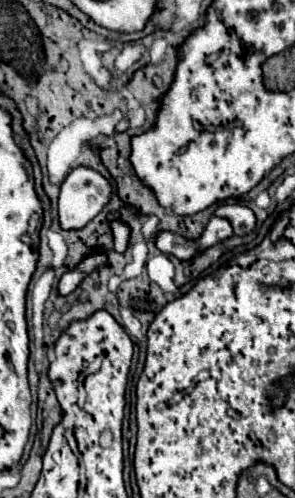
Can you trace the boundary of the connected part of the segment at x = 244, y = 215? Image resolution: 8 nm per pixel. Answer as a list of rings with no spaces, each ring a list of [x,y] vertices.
[[[226,204],[226,206],[220,206],[214,214],[220,216],[220,218],[226,218],[232,224],[232,230],[234,230],[236,236],[246,236],[256,226],[254,212],[248,206],[242,206],[242,204],[232,204],[232,206]]]

